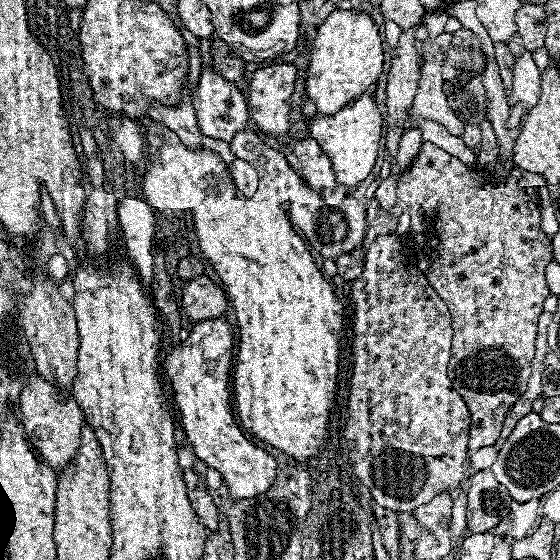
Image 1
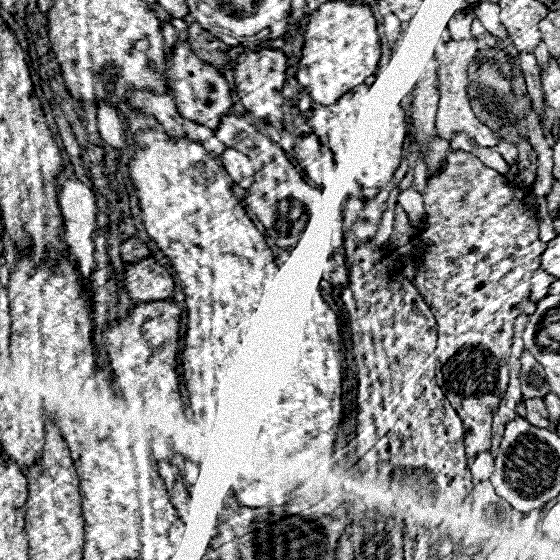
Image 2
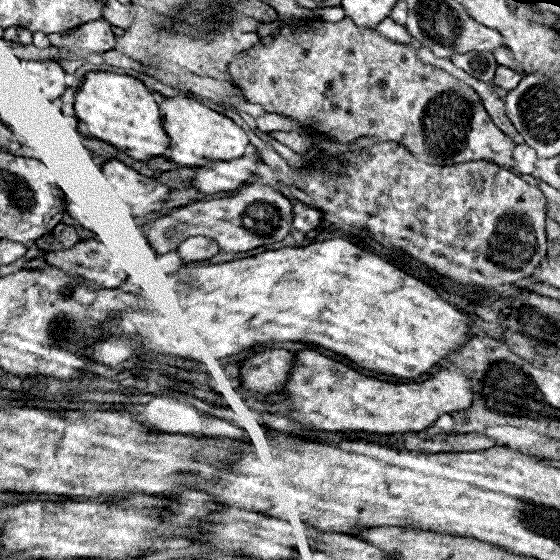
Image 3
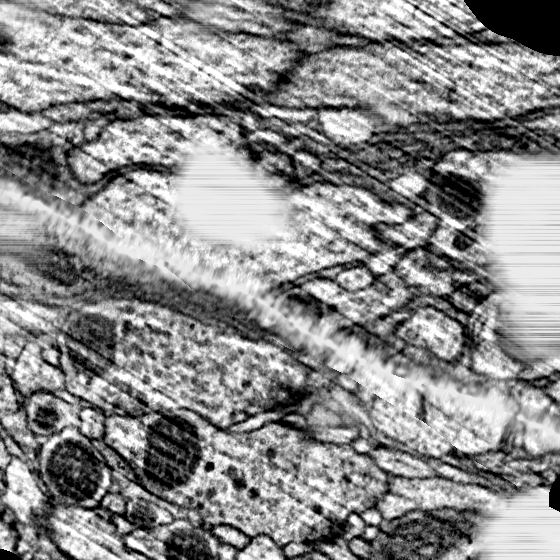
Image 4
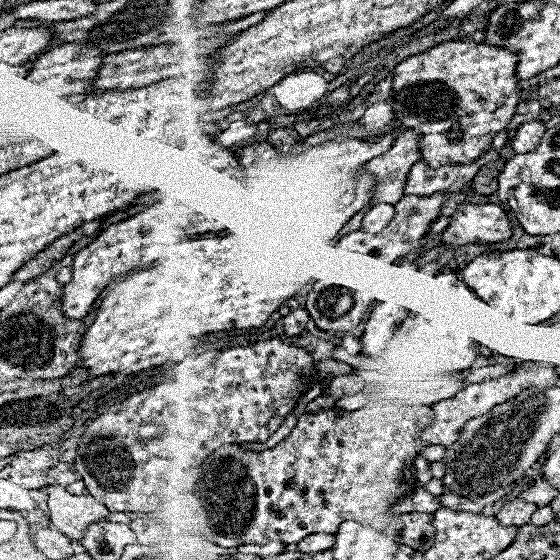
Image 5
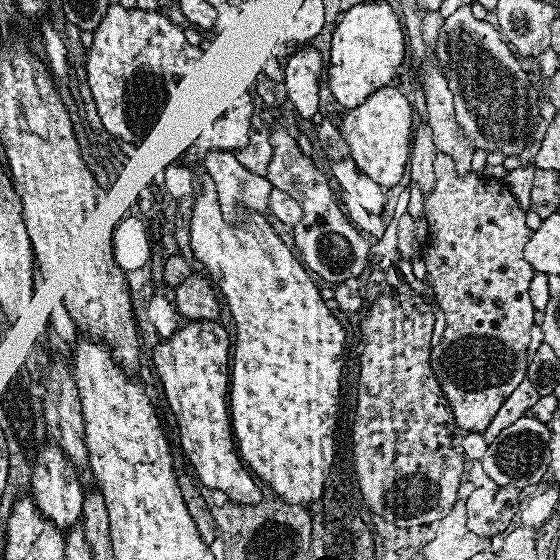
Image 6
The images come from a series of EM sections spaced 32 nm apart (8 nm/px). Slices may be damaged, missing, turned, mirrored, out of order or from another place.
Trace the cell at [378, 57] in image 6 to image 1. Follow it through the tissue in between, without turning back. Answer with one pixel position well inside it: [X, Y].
[347, 55]

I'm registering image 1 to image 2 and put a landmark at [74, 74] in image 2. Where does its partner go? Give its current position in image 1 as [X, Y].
[103, 95]

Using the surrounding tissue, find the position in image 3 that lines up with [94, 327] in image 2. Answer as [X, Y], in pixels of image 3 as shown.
[298, 433]

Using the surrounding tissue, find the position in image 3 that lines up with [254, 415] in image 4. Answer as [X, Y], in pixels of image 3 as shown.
[362, 151]

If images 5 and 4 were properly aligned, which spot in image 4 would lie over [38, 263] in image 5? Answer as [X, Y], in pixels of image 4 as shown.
[75, 110]

